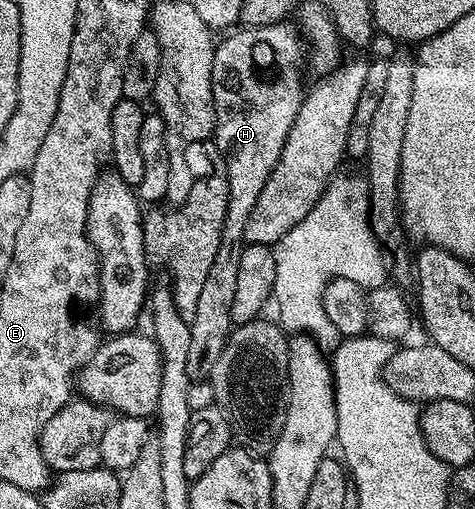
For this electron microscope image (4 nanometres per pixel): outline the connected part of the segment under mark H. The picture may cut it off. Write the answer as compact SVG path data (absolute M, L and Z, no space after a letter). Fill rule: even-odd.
M290 21L263 27L243 26L242 31L238 30L231 30L227 39L217 40L212 57L212 143L218 146L226 166L228 213L224 217L220 249L216 249L216 258L208 269L196 313L189 320L192 346L188 348L188 373L194 381L209 380L230 338L230 310L236 298L236 276L240 269L240 253L246 243L248 217L260 198L260 189L264 189L272 169L276 169L276 161L280 161L280 153L304 98L301 79L308 47L301 30Z

